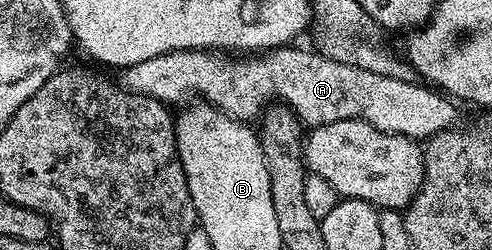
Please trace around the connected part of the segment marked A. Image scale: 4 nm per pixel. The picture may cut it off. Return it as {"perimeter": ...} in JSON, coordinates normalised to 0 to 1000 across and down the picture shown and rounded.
{"perimeter":[[[608,176],[565,184],[524,224],[354,200],[311,224],[311,240],[287,240],[287,256],[248,268],[246,340],[252,360],[317,392],[333,416],[372,416],[402,384],[443,440],[455,440],[467,472],[504,496],[516,492],[516,472],[524,476],[557,392],[567,404],[561,412],[604,460],[624,512],[677,496],[685,480],[742,480],[774,528],[866,560],[931,492],[931,420],[890,356],[850,324],[825,328],[819,304],[768,296],[709,248],[687,248],[657,216],[614,200]]]}

